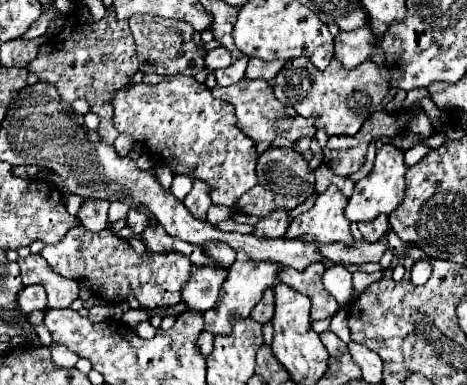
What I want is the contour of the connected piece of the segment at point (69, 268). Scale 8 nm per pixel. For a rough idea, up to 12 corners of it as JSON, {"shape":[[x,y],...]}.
{"shape":[[110,228],[68,230],[40,256],[110,303],[178,304],[192,262],[138,254]]}

